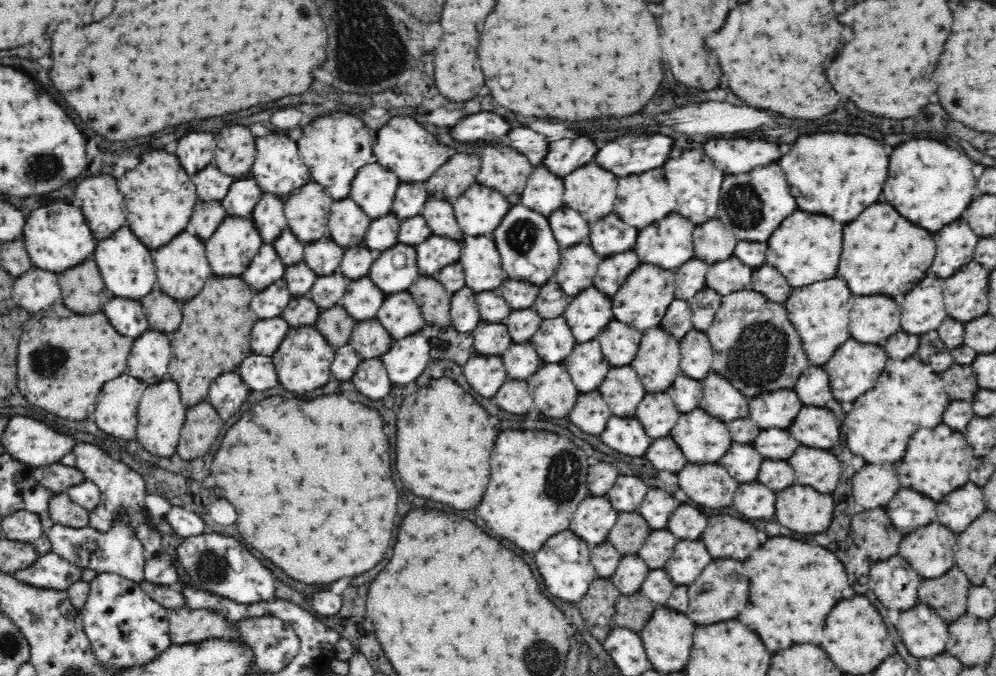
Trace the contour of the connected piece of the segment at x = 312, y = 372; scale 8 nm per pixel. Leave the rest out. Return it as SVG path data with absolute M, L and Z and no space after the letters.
M292 326L272 358L279 382L290 392L306 394L314 388L324 386L331 377L331 364L335 349L328 344L315 326Z

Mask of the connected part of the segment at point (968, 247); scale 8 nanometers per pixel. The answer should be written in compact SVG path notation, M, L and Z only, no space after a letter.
M956 220L934 234L936 258L930 270L938 278L950 278L960 266L972 262L978 236L964 220Z

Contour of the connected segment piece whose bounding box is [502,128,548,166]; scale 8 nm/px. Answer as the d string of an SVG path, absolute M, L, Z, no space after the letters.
M514 128L508 136L502 138L502 142L506 146L514 146L516 150L520 150L524 156L528 156L528 160L534 166L540 164L548 154L548 142L544 134L538 134L530 128Z

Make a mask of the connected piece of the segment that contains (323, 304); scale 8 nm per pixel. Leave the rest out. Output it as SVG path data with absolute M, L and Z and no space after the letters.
M338 270L329 276L320 276L312 284L308 297L312 299L320 309L330 308L340 303L346 292L346 286L352 280L343 276Z

